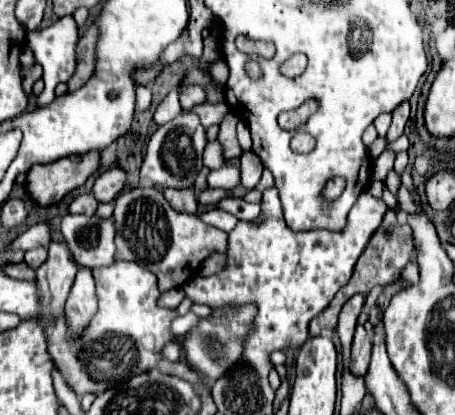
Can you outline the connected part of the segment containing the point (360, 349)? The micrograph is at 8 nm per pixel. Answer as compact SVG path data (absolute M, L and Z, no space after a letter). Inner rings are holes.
M357 325L355 329L355 337L353 337L353 347L351 347L351 365L349 371L357 377L365 377L367 369L369 369L369 361L371 361L371 337L365 331L363 325Z

